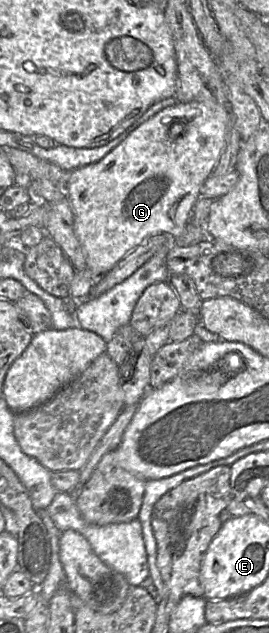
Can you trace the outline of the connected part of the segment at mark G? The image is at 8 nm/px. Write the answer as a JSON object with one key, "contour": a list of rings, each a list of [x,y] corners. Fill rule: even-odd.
{"contour":[[[213,101],[177,102],[168,106],[130,132],[126,138],[100,161],[68,172],[64,188],[74,213],[74,230],[85,258],[85,268],[75,271],[70,296],[79,301],[86,299],[92,286],[143,239],[166,234],[178,241],[191,220],[194,204],[201,196],[204,181],[212,171],[224,149],[229,129],[228,111]],[[173,122],[184,124],[177,137],[170,136]]]}

